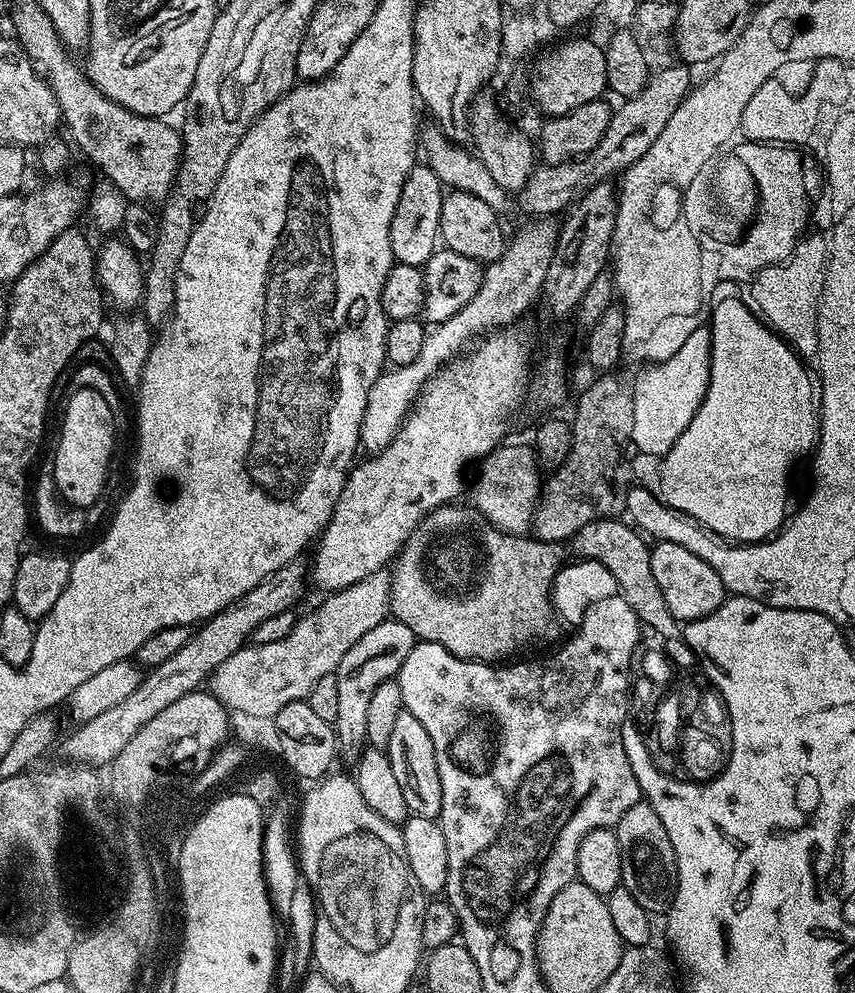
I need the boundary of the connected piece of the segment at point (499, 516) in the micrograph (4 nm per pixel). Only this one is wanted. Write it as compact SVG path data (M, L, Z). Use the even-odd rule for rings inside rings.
M501 443L492 449L483 460L479 461L480 473L476 481L471 481L471 507L493 528L502 532L524 534L532 527L532 513L540 503L542 491L542 465L537 460L533 445Z

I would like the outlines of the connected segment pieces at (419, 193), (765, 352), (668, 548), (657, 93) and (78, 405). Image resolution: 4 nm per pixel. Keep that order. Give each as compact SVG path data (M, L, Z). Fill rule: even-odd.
M424 162L412 167L406 182L402 182L398 210L394 210L394 218L390 222L390 250L395 263L420 268L437 252L445 195L446 188L440 183L438 175Z
M730 286L730 290L715 291L713 290L707 299L712 304L712 322L710 329L712 331L712 341L710 350L712 351L712 365L710 366L709 388L706 390L704 401L700 409L690 419L690 424L686 430L682 431L681 436L666 454L666 462L662 466L663 471L663 489L659 496L660 501L667 508L672 508L681 517L695 522L701 528L712 533L717 538L723 538L728 542L739 542L741 545L754 544L763 542L773 534L780 531L786 520L788 508L788 471L792 468L792 463L799 458L803 452L811 453L818 439L818 396L814 391L814 376L807 372L805 361L802 359L799 351L785 337L784 330L778 325L766 323L751 305L747 305L743 296L740 294L740 288ZM740 332L752 332L752 336L773 336L778 337L776 340L736 340Z
M661 540L653 543L650 548L650 570L654 570L654 578L662 590L662 598L666 598L666 606L678 622L702 618L706 614L718 610L718 606L723 604L726 599L726 589L722 578L718 578L718 574L714 574L714 570L710 566L706 566L706 562L702 562L702 558L698 558L698 554L690 554L690 550L686 550L686 546L678 546L678 542Z
M675 62L669 68L660 68L649 75L646 86L638 90L638 94L627 97L619 109L613 111L610 118L610 126L602 138L600 147L589 152L579 162L565 162L553 166L540 166L533 171L532 176L526 182L526 186L520 189L519 199L524 199L524 208L536 218L548 218L552 213L563 213L571 209L574 201L593 184L603 184L614 172L623 173L630 167L650 146L658 139L658 134L666 130L666 122L674 118L674 110L683 102L694 87L692 80L693 69L683 63Z
M78 388L71 394L73 396L64 408L60 441L56 444L50 467L60 497L76 508L88 510L104 492L104 483L108 480L108 463L112 460L112 447L116 444L116 428L112 425L109 397L92 388Z

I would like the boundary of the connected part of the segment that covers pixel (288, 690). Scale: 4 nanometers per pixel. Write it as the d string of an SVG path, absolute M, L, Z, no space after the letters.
M381 570L323 598L325 600L313 612L297 619L286 638L265 644L249 642L230 654L230 658L212 672L206 684L207 691L232 712L242 711L261 718L275 718L286 702L307 700L310 690L314 690L314 682L333 675L346 650L350 650L358 638L389 619L392 578Z

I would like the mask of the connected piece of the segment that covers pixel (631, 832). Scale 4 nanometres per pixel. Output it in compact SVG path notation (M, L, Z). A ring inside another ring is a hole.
M641 802L622 814L614 831L622 854L622 887L630 890L649 914L667 913L676 897L678 862L674 858L674 846L670 846L670 834L666 834L666 826L662 826L662 818L658 818L651 804Z

